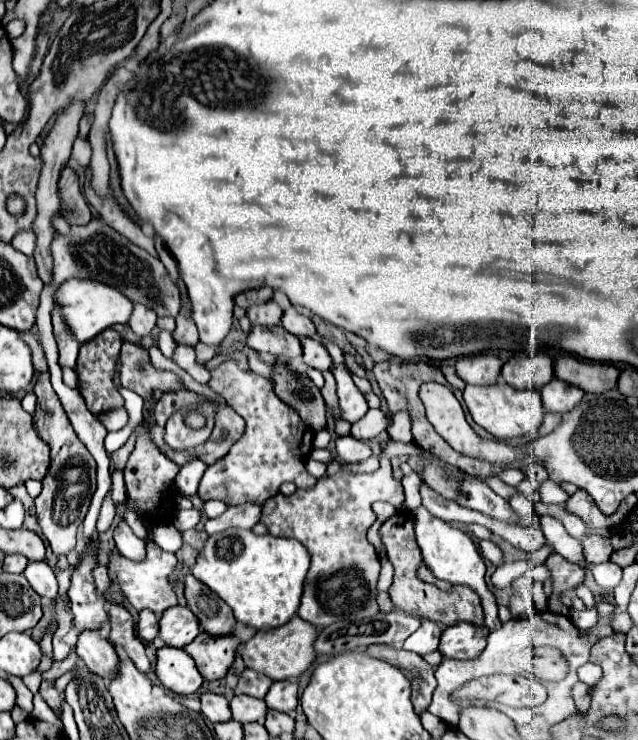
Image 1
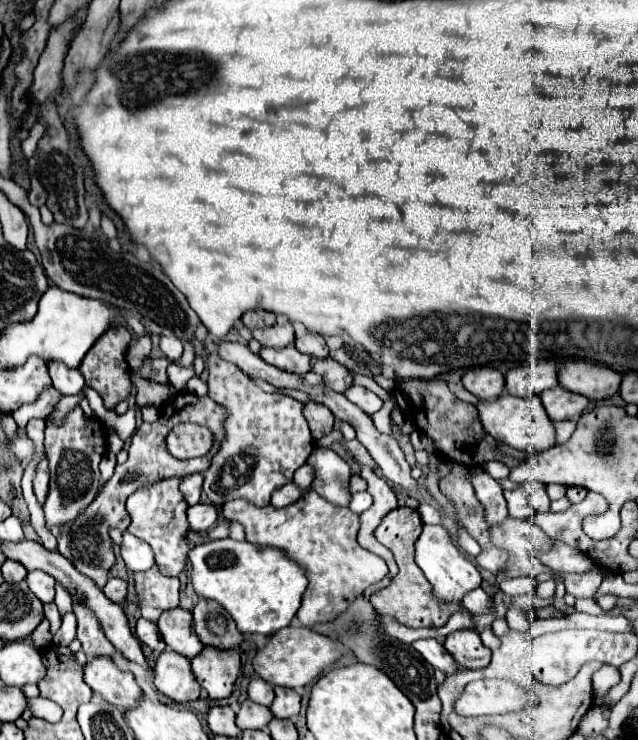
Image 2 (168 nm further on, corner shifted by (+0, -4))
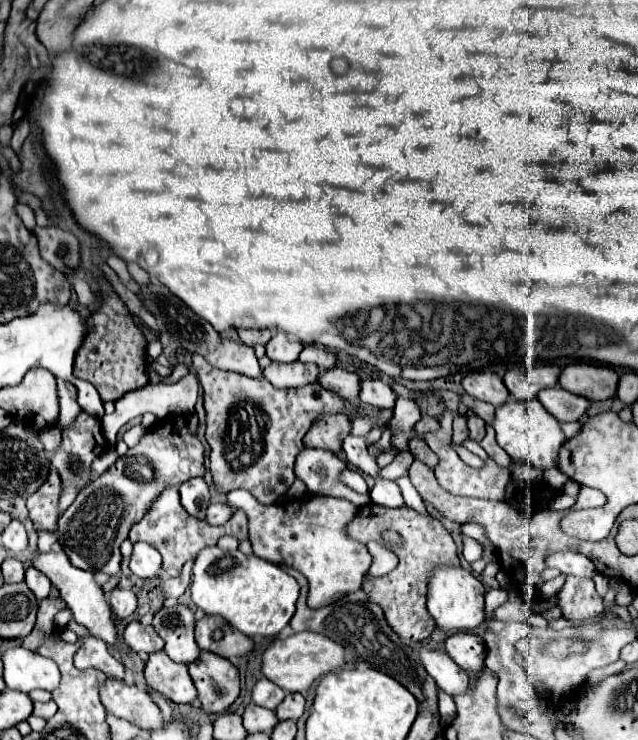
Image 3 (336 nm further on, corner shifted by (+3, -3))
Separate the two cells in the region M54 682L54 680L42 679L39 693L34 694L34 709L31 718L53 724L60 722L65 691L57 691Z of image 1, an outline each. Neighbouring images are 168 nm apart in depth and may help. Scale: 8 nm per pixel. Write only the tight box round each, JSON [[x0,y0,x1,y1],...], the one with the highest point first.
[[39,679,65,722],[31,693,58,724]]

